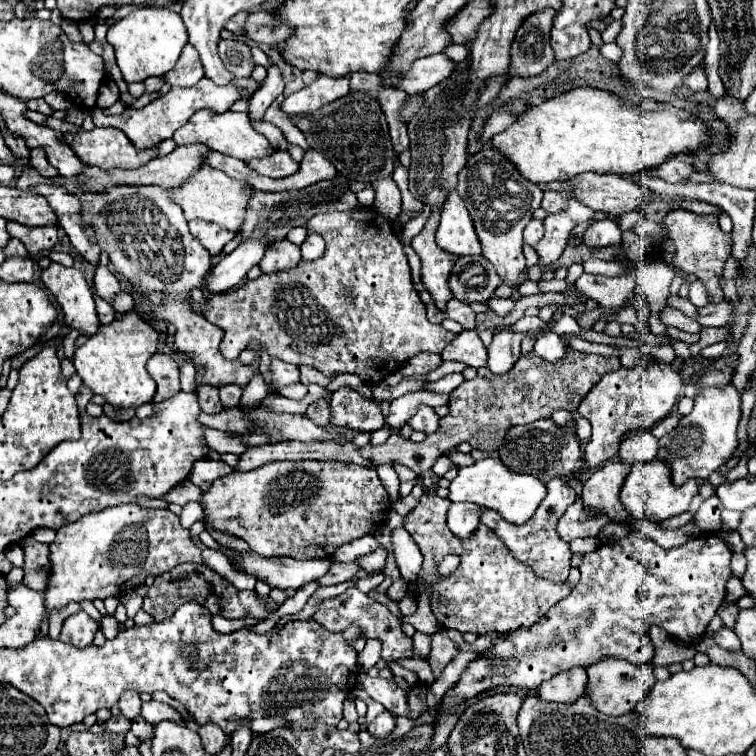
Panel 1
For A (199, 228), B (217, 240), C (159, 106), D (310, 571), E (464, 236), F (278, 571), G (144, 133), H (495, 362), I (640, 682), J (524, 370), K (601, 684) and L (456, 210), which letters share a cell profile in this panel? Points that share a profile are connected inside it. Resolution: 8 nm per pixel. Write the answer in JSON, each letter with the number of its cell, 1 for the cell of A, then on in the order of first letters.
{"A":1,"B":1,"C":2,"D":3,"E":4,"F":3,"G":2,"H":5,"I":6,"J":7,"K":6,"L":4}

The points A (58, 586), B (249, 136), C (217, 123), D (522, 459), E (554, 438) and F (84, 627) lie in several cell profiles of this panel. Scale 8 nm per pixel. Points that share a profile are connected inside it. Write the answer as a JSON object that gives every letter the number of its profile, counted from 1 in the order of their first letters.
{"A":1,"B":2,"C":2,"D":3,"E":3,"F":4}

